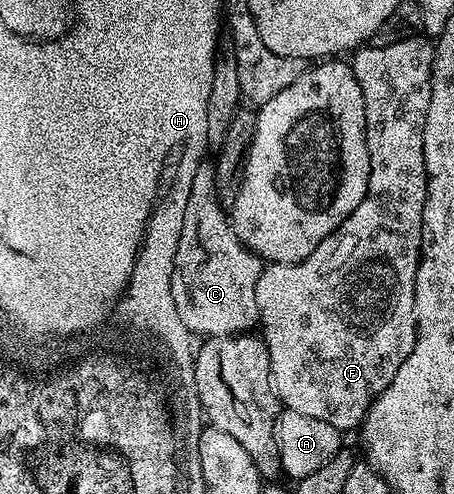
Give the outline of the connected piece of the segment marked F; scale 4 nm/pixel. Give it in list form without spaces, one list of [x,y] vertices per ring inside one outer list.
[[[403,35],[400,41],[391,41],[388,45],[368,44],[354,50],[349,64],[357,75],[357,83],[361,83],[361,95],[365,99],[365,135],[367,136],[367,150],[369,151],[369,187],[365,199],[303,261],[295,265],[268,264],[262,270],[257,279],[257,311],[259,312],[259,325],[263,333],[261,340],[267,344],[269,351],[269,363],[271,364],[271,382],[275,388],[275,394],[279,397],[279,404],[284,410],[292,409],[307,415],[312,419],[324,420],[330,426],[340,431],[358,430],[363,424],[369,407],[375,401],[385,387],[397,375],[397,367],[409,359],[409,355],[415,346],[417,335],[417,319],[415,318],[415,276],[419,266],[419,251],[423,247],[423,208],[427,198],[427,172],[425,171],[425,151],[423,150],[423,128],[425,127],[425,115],[429,111],[429,95],[431,94],[431,68],[435,58],[434,44],[423,35]]]

